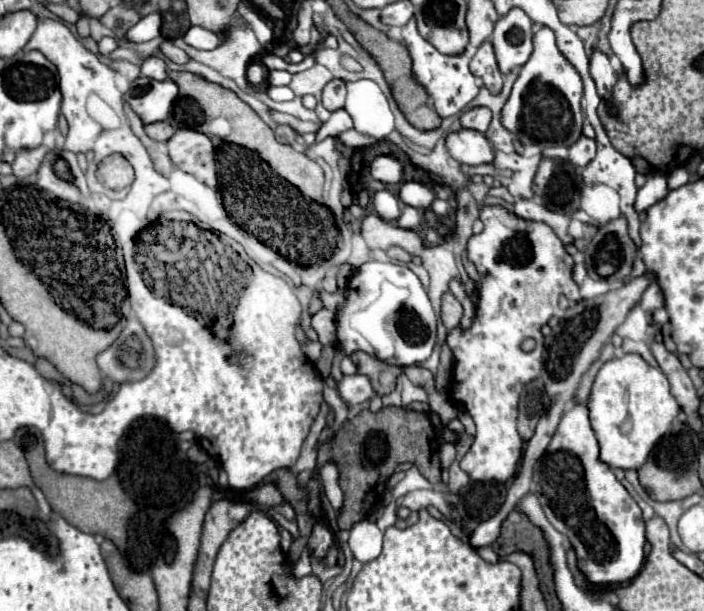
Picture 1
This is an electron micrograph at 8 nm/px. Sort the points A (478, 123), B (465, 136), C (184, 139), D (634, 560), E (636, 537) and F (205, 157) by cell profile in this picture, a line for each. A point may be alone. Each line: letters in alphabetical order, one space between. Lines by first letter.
A
B
C F
D E

